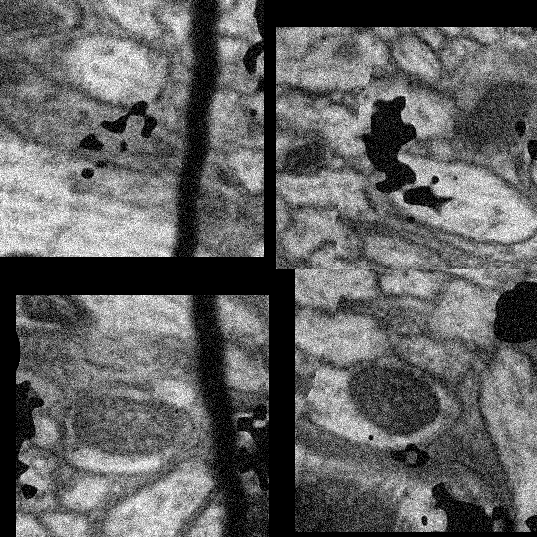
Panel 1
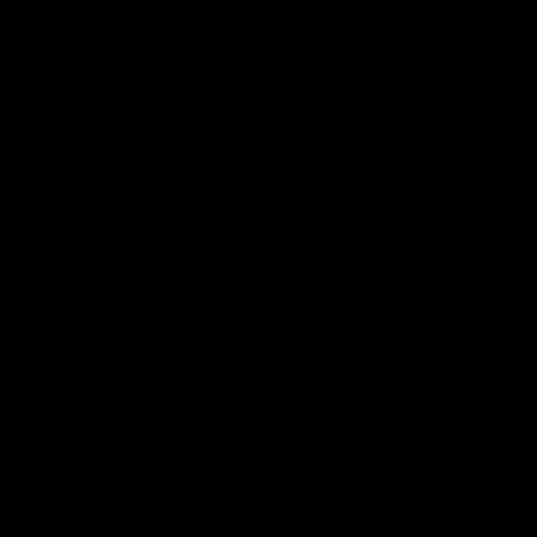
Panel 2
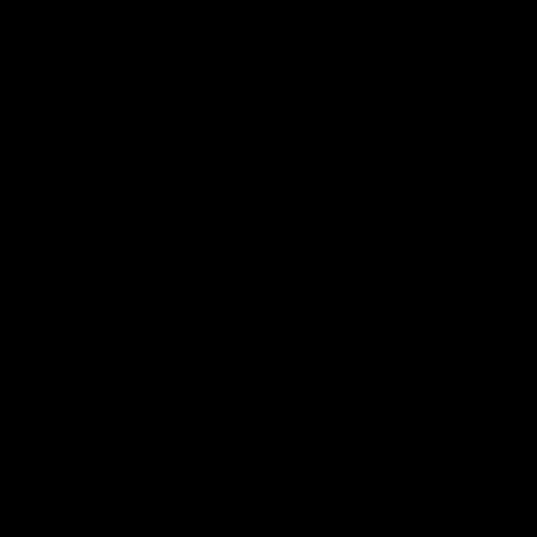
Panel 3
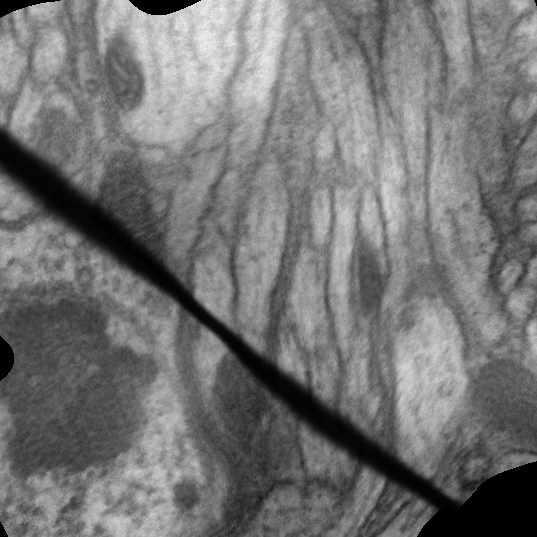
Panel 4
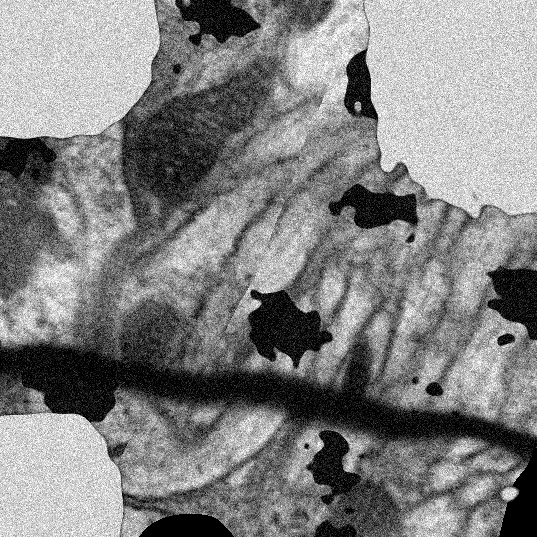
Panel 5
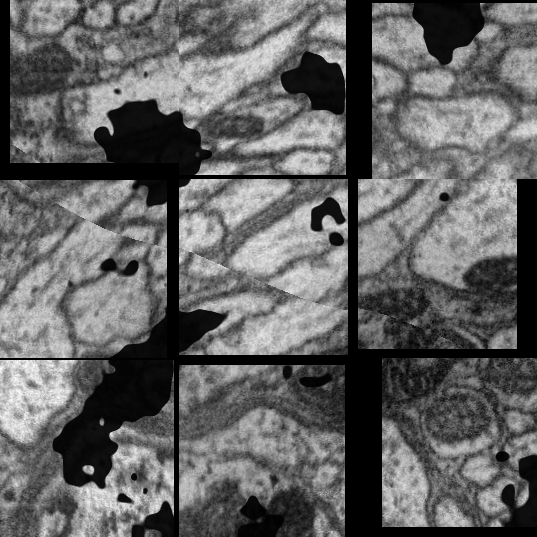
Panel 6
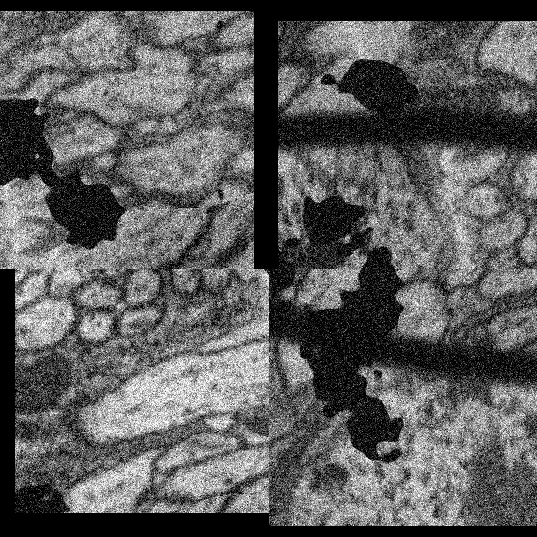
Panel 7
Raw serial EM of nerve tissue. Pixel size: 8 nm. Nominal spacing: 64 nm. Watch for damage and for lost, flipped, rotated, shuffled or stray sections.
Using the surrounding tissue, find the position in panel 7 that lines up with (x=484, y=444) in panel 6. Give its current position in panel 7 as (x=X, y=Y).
(x=500, y=164)

